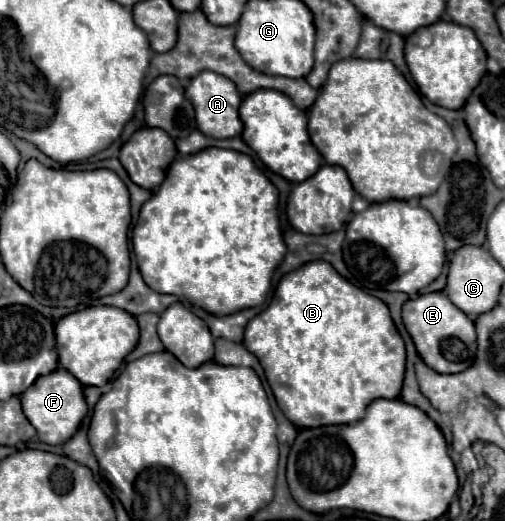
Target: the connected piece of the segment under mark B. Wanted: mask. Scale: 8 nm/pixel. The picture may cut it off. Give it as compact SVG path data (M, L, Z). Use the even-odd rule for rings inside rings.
M323 260L307 262L281 280L271 304L247 324L243 344L259 358L279 408L299 428L355 424L373 400L399 398L401 392L405 342L391 320L387 304L353 286Z

